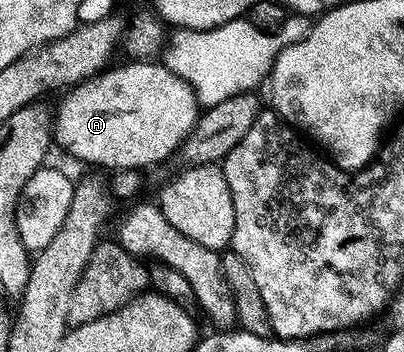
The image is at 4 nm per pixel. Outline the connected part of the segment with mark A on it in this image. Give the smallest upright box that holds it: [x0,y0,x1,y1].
[52,62,200,170]

